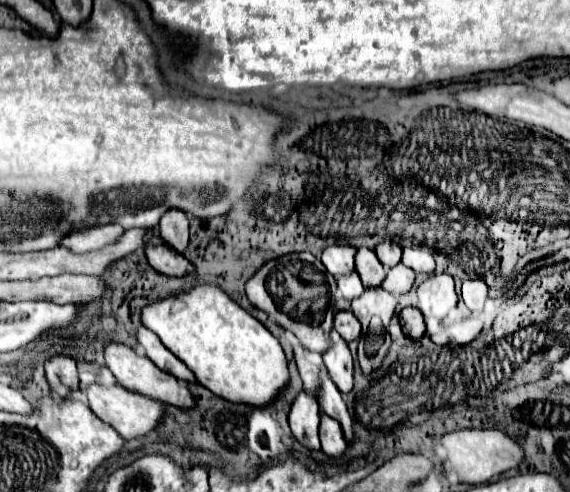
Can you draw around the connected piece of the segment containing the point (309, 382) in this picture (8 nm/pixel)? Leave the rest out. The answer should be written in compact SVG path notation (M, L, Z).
M287 332L287 340L291 342L293 346L293 352L295 352L295 362L297 362L297 368L299 368L299 374L301 374L301 380L303 380L303 386L305 386L305 392L309 396L313 396L315 400L319 400L319 372L323 368L323 358L321 354L315 354L315 352L309 352L301 346L301 342L291 334Z

